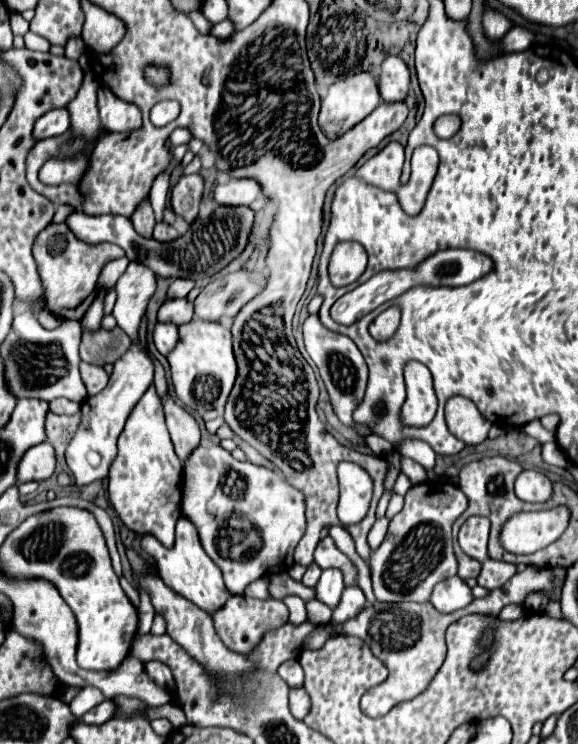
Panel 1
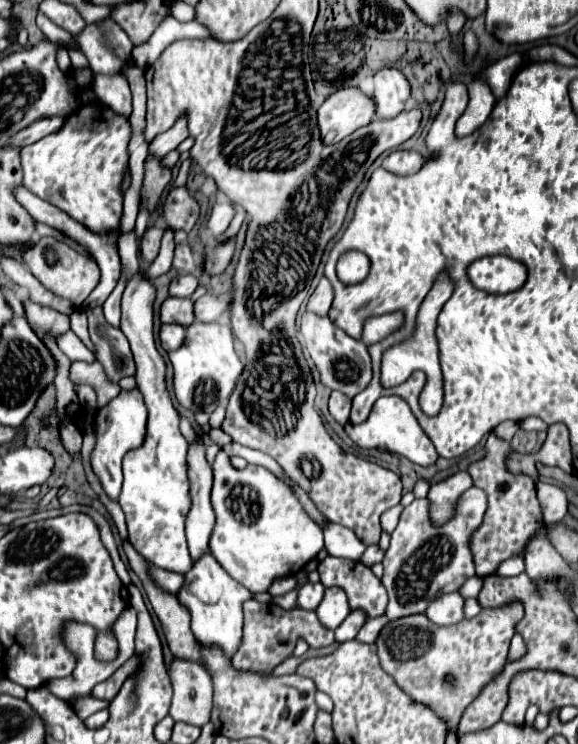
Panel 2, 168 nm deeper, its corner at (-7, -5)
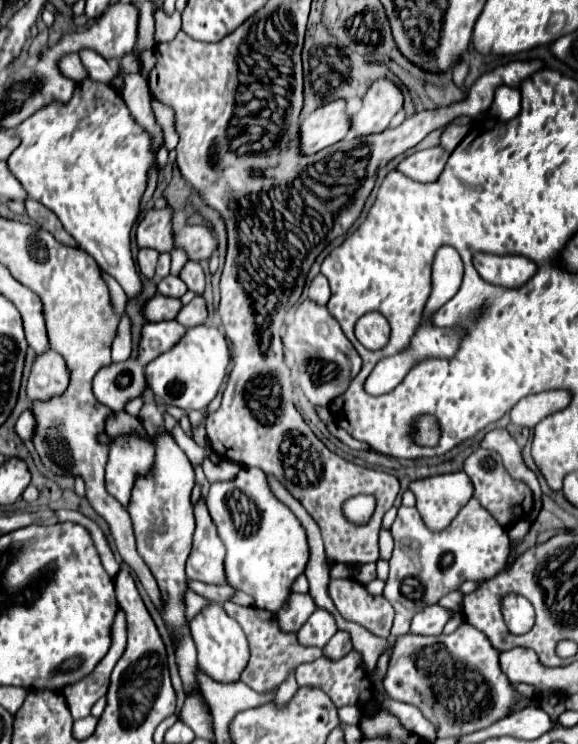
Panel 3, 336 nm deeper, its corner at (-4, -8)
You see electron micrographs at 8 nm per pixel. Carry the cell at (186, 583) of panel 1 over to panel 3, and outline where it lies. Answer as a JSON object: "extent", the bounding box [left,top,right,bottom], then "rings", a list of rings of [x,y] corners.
{"extent":[191,602,249,682],"rings":[[[209,602],[193,620],[191,620],[193,642],[197,644],[197,662],[203,672],[207,672],[213,680],[219,682],[235,682],[243,672],[249,660],[249,646],[245,634],[237,620],[233,620],[221,604]]]}

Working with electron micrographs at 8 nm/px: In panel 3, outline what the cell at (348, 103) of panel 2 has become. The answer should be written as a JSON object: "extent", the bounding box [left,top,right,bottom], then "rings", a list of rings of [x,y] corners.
{"extent":[301,100,349,154],"rings":[[[345,100],[327,102],[301,120],[301,152],[315,154],[315,152],[343,140],[347,136],[347,132],[349,132],[349,116],[345,112]]]}

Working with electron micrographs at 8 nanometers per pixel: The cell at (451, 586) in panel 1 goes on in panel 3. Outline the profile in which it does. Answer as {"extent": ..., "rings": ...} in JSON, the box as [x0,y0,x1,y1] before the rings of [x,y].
{"extent":[411,604,451,636],"rings":[[[431,604],[429,608],[423,608],[411,622],[411,632],[417,634],[431,634],[437,636],[443,632],[445,624],[451,618],[451,610],[443,608],[441,604]]]}

